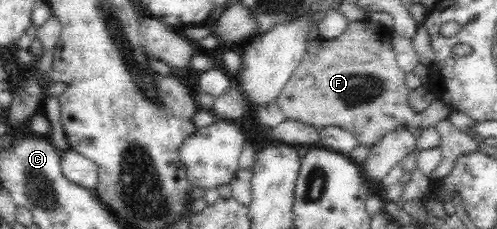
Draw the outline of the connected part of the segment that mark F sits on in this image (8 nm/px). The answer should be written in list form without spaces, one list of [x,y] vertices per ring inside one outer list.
[[[368,19],[349,21],[345,32],[337,38],[325,40],[314,34],[307,42],[306,53],[299,66],[291,74],[287,84],[281,88],[276,106],[288,120],[295,120],[318,129],[339,126],[349,130],[355,134],[359,145],[365,146],[375,145],[385,134],[401,125],[407,125],[411,130],[421,126],[424,130],[428,126],[441,123],[441,120],[446,120],[451,109],[440,99],[435,100],[422,114],[413,113],[413,109],[409,109],[409,89],[405,85],[406,73],[399,67],[391,46],[392,31],[393,29]]]

